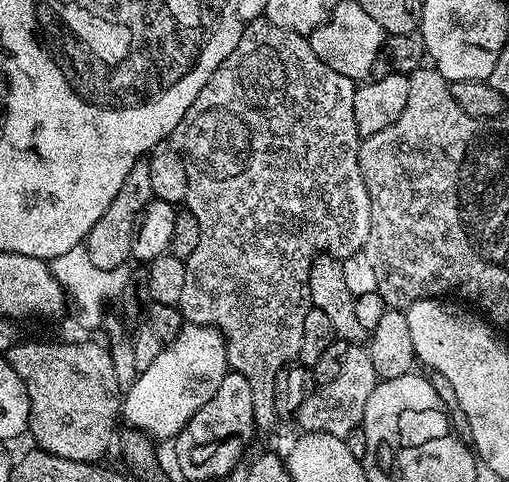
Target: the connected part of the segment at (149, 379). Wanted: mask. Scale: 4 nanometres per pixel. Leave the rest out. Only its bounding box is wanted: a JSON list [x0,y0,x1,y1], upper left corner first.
[123,323,230,441]

